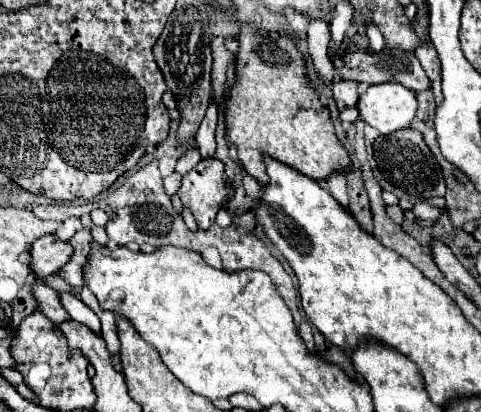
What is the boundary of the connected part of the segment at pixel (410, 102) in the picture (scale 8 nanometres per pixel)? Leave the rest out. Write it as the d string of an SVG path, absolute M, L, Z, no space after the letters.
M401 83L369 85L359 95L359 117L377 129L381 135L389 135L397 129L409 127L417 111L415 93Z

